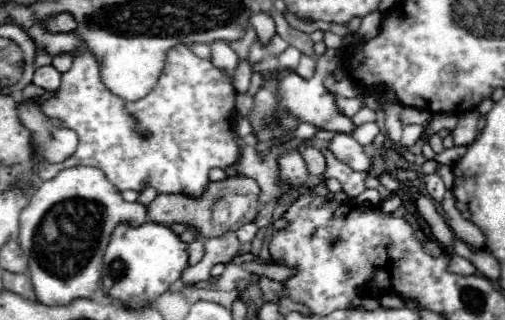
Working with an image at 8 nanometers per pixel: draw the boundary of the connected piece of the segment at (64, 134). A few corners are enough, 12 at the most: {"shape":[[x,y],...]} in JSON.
{"shape":[[19,103],[37,157],[59,163],[75,153],[77,135]]}

